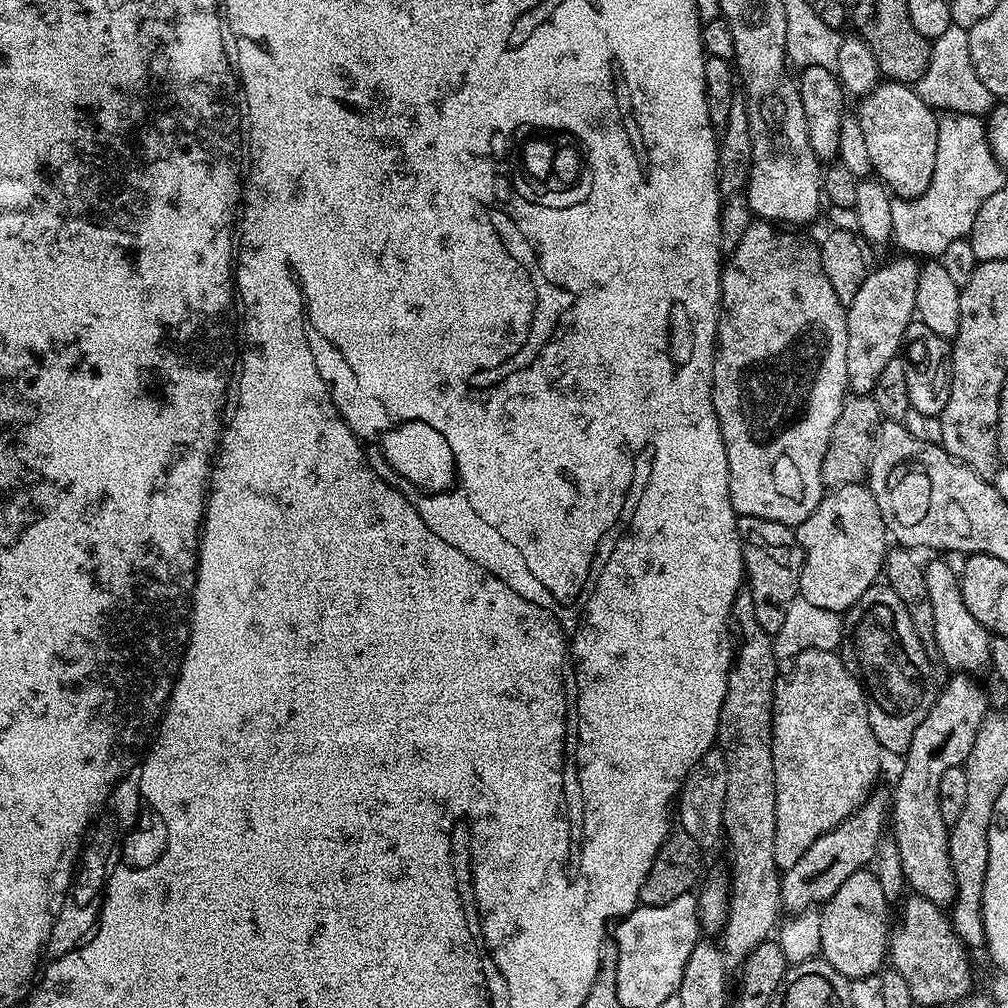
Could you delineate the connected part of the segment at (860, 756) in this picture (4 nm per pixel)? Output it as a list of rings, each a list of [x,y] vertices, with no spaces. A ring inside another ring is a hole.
[[[806,650],[798,654],[798,658],[792,661],[787,669],[788,677],[777,679],[774,690],[774,702],[772,703],[772,757],[774,758],[774,778],[776,779],[776,825],[774,826],[774,858],[780,869],[794,866],[810,846],[822,834],[826,834],[831,828],[837,828],[850,814],[854,814],[864,805],[868,793],[877,787],[876,779],[880,776],[880,756],[882,749],[878,738],[874,738],[874,730],[870,730],[870,718],[868,717],[868,699],[864,697],[864,685],[860,683],[857,673],[849,670],[844,664],[844,659],[836,652],[826,650]]]

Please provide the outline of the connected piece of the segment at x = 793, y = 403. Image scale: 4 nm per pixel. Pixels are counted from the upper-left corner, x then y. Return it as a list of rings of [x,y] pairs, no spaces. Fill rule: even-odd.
[[[757,219],[746,230],[736,251],[723,265],[720,273],[720,329],[716,331],[716,357],[712,375],[712,401],[718,426],[722,430],[722,442],[726,446],[728,455],[730,474],[728,497],[732,509],[740,516],[766,518],[770,522],[789,526],[801,524],[806,518],[810,518],[810,514],[814,514],[814,510],[826,495],[826,485],[822,478],[822,458],[826,458],[830,430],[834,430],[834,422],[838,422],[838,414],[842,414],[842,402],[850,392],[846,378],[846,326],[848,325],[846,306],[838,302],[838,294],[834,294],[834,289],[830,287],[830,278],[826,278],[826,270],[822,270],[819,243],[815,239],[807,240],[796,232],[799,231],[785,230],[767,220]]]

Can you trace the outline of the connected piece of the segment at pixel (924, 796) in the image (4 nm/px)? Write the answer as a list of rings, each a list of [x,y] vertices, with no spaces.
[[[956,674],[937,691],[936,701],[930,706],[930,714],[922,718],[922,726],[914,730],[914,738],[910,738],[910,746],[903,753],[904,765],[900,768],[900,777],[896,780],[896,789],[891,789],[892,807],[890,809],[890,836],[896,841],[898,854],[902,858],[902,870],[907,887],[917,896],[924,896],[930,902],[941,906],[951,905],[956,896],[954,886],[954,870],[950,866],[948,853],[948,825],[942,818],[940,809],[940,783],[942,774],[948,768],[959,768],[970,754],[970,746],[974,746],[974,734],[978,734],[978,726],[982,726],[985,716],[990,711],[988,696],[971,680],[971,675]]]

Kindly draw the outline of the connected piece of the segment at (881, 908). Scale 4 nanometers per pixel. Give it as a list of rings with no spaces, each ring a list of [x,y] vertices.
[[[875,871],[850,874],[819,909],[822,922],[822,959],[850,982],[877,975],[885,967],[890,939],[890,901],[882,894]]]

